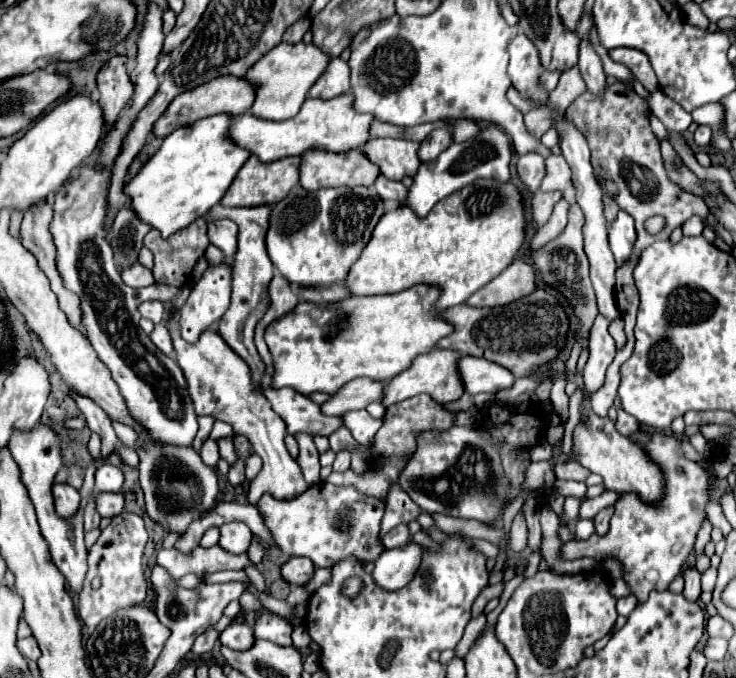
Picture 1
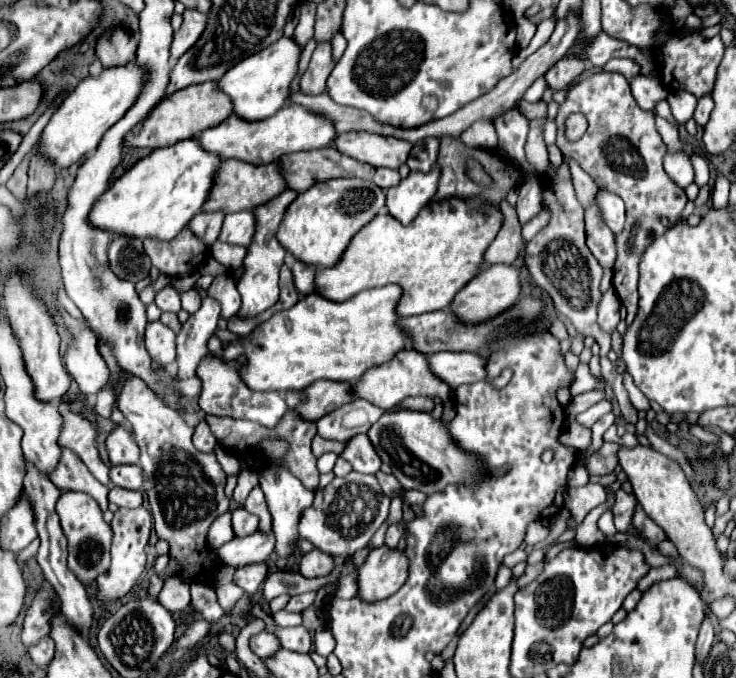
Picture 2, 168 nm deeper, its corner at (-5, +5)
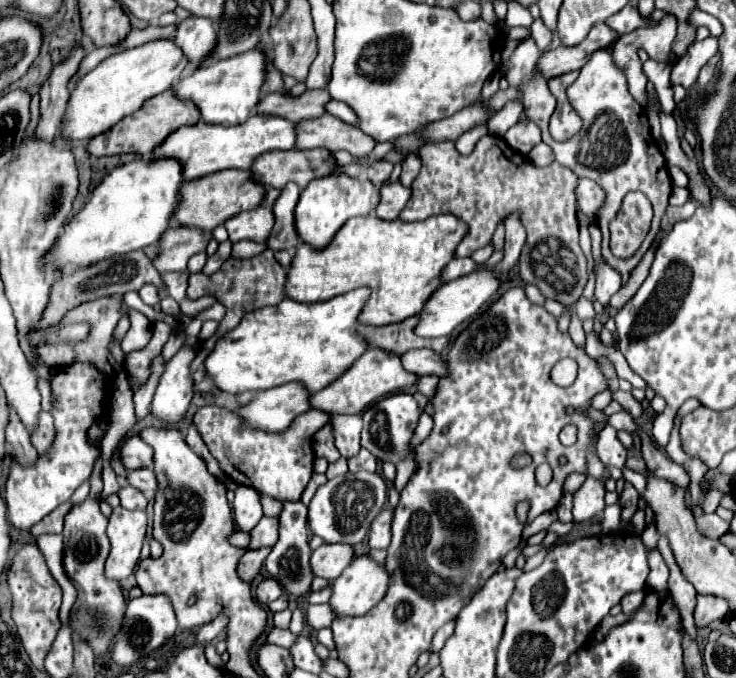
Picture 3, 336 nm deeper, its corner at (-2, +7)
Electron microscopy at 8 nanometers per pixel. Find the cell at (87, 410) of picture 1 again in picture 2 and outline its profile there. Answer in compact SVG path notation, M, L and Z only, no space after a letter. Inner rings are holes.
M116 427L108 439L106 439L106 449L110 455L110 461L114 465L134 465L140 459L140 447L134 441L134 435L126 431L124 427Z

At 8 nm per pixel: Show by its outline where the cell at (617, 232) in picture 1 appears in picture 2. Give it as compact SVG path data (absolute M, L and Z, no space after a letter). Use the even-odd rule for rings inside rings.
M600 189L598 195L596 195L596 205L598 205L600 213L602 213L604 223L614 233L620 233L622 227L624 227L624 219L626 219L626 211L624 211L622 199L616 193L610 193L610 191Z

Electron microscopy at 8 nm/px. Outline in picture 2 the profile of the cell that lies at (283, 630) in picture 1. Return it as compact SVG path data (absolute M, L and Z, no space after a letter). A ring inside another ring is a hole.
M288 627L276 631L278 639L282 641L282 647L296 653L310 653L312 649L312 637L304 627Z

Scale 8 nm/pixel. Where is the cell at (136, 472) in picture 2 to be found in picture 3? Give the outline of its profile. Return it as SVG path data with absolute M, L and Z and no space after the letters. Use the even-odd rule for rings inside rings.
M151 469L127 471L127 481L129 481L129 485L137 487L139 491L143 491L148 501L154 499L157 491L157 479L155 479L155 475L153 475Z

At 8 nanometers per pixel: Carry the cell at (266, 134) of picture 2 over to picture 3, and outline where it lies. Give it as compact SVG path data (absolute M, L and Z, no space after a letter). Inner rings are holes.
M253 113L245 125L205 125L199 121L195 125L185 125L169 135L161 147L153 151L155 157L175 157L183 165L185 179L197 179L221 169L251 169L253 161L267 151L293 149L295 147L297 125L283 117Z

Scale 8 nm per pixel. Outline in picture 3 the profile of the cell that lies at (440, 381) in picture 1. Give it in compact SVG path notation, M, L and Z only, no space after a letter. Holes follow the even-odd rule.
M369 347L363 357L359 357L337 381L327 385L325 389L311 395L313 409L321 409L327 413L361 413L373 401L387 397L391 393L401 393L411 389L417 383L417 377L401 365L401 357L395 353L385 353L383 349Z

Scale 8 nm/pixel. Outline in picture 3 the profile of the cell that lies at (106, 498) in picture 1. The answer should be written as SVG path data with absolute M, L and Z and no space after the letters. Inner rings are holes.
M125 485L123 489L119 489L119 499L121 499L121 507L125 509L141 509L145 511L147 507L147 499L139 489L133 489L131 485Z

